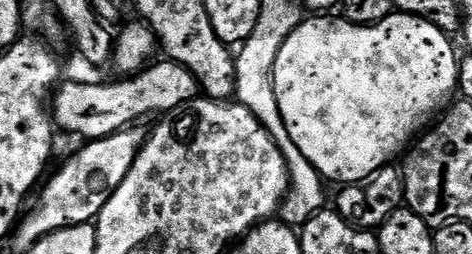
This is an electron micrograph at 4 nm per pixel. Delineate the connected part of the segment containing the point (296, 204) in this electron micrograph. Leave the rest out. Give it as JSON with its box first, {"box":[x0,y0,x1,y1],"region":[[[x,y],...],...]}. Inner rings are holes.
{"box":[236,33,325,229],"region":[[[257,33],[250,36],[247,41],[241,44],[236,61],[236,93],[237,102],[250,109],[258,121],[271,135],[272,140],[279,145],[279,149],[284,159],[288,163],[289,188],[284,197],[284,202],[280,205],[278,212],[279,220],[293,229],[303,228],[308,223],[310,217],[325,208],[324,203],[324,181],[314,169],[306,157],[299,152],[297,145],[290,139],[286,132],[285,122],[282,121],[278,110],[277,97],[274,95],[273,87],[273,67],[277,60],[279,49],[284,44],[283,38],[277,37],[272,33]]]}

